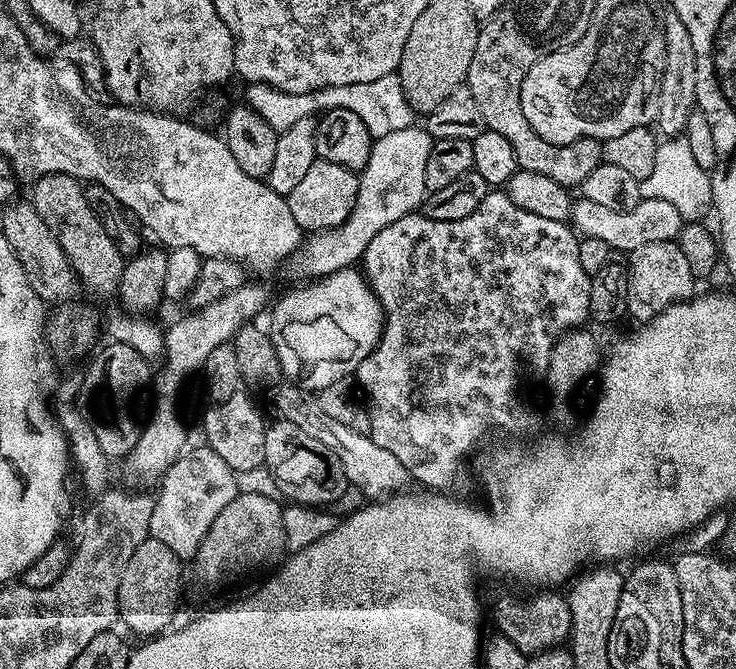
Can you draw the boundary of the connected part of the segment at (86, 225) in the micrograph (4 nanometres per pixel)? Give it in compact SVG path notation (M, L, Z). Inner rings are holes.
M50 174L31 185L30 202L42 214L46 226L54 230L66 258L71 262L83 287L96 292L115 293L120 287L120 279L126 263L125 253L110 238L104 223L90 210L86 202L85 185L66 174Z

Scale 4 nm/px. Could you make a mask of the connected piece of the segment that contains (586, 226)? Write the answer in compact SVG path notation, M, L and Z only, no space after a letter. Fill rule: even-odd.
M583 198L577 199L572 205L571 227L581 237L602 238L606 246L610 246L617 253L630 254L638 250L638 246L647 246L650 242L666 242L676 240L679 237L680 229L686 221L670 206L670 202L661 200L645 200L638 202L634 210L610 210Z

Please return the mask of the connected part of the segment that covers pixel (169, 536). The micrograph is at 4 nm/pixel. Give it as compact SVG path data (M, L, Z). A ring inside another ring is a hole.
M199 447L193 452L191 450L185 451L169 466L159 481L160 494L155 495L154 514L150 514L149 537L158 542L163 542L168 549L174 550L174 554L181 562L191 561L193 556L198 554L202 540L207 531L210 530L214 520L218 518L218 514L221 514L222 510L226 509L226 506L233 502L238 495L237 473L233 472L230 466L226 466L226 462L222 462L222 458L218 458L218 454L214 454L212 448Z

